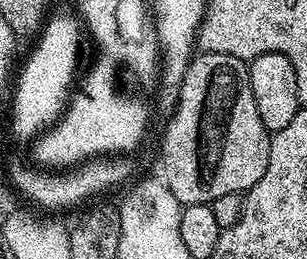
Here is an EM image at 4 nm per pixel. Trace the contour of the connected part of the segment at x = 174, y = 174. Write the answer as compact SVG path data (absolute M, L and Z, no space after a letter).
M198 52L187 67L177 109L159 141L165 185L182 206L208 205L210 201L219 199L219 195L244 195L259 183L263 171L267 171L267 155L271 155L270 136L269 130L263 127L263 119L259 119L255 95L251 95L248 64L231 55Z

